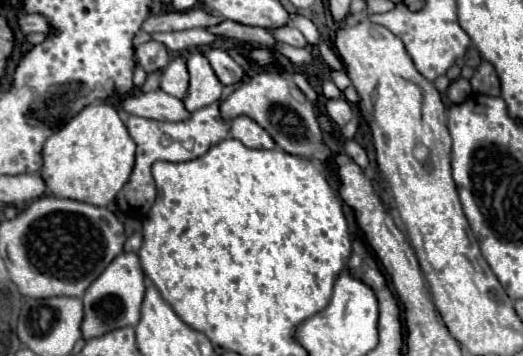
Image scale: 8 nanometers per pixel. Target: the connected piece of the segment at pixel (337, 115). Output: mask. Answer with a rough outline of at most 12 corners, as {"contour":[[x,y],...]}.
{"contour":[[329,98],[325,102],[329,118],[339,128],[353,116],[345,98]]}

